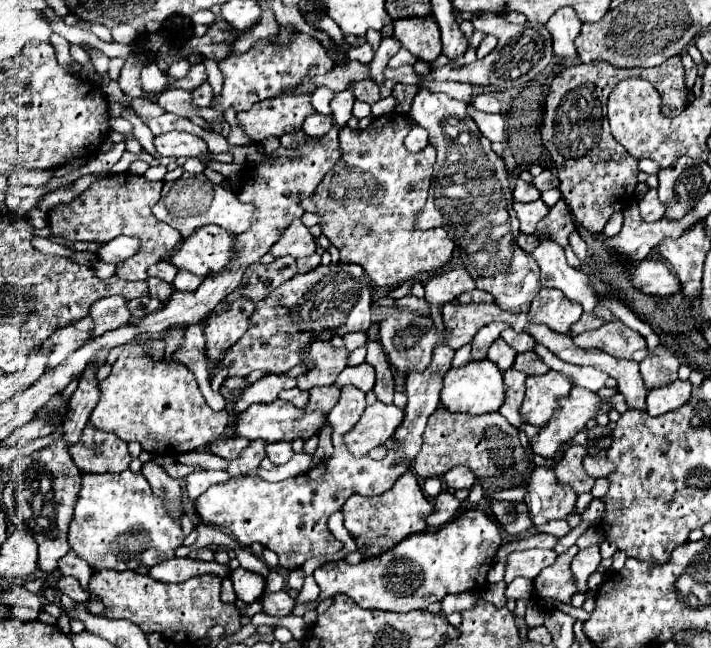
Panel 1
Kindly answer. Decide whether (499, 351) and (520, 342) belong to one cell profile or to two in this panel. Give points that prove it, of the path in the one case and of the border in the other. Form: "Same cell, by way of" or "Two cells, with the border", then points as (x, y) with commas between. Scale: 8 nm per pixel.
Two cells, with the border (500, 336), (503, 338), (503, 341), (505, 341), (505, 343), (507, 343), (507, 345), (509, 345), (511, 349), (514, 349), (518, 354)

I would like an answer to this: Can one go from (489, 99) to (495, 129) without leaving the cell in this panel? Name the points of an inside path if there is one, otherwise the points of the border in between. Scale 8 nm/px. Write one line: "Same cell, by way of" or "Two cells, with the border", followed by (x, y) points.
Two cells, with the border (472, 104), (473, 107), (477, 109), (477, 111), (492, 114), (501, 114)

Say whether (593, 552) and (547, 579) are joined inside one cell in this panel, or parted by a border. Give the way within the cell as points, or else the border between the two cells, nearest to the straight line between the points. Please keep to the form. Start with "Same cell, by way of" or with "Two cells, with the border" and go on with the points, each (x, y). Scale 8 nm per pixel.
Two cells, with the border (576, 592), (574, 588), (572, 569), (570, 568), (570, 566), (572, 560), (575, 558), (575, 555), (577, 555), (577, 553), (580, 550)

